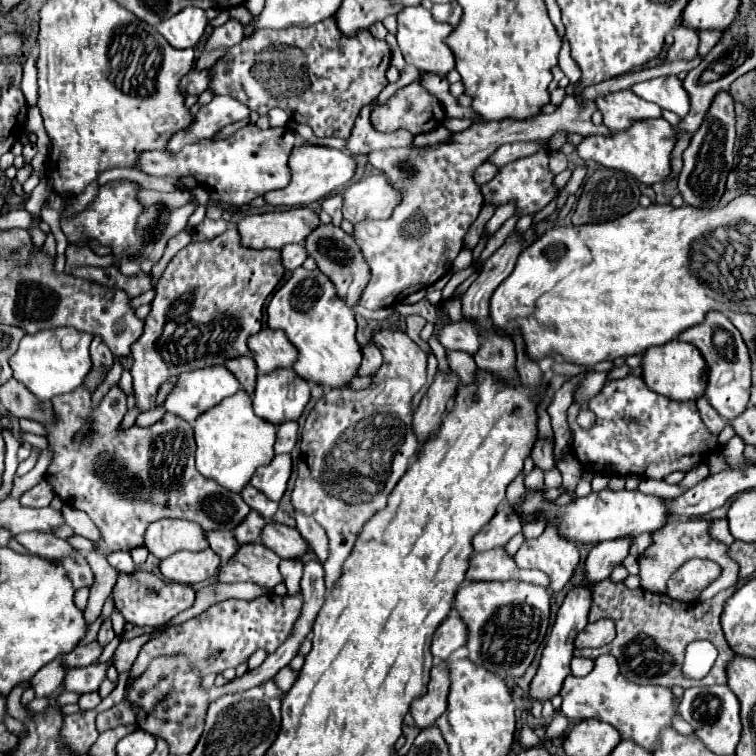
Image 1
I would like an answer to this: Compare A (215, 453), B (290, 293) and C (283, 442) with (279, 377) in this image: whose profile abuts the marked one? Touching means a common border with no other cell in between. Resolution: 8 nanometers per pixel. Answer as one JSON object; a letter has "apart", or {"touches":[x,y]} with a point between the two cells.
{"A":{"touches":[258,415]},"B":{"touches":[299,378]},"C":{"touches":[286,421]}}

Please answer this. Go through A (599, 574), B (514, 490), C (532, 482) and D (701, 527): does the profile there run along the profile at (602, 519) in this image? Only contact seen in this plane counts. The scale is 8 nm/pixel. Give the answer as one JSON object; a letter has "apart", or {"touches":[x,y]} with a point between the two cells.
{"A":{"touches":[611,540]},"B":{"touches":[523,499]},"C":{"touches":[534,491]},"D":{"touches":[661,527]}}

